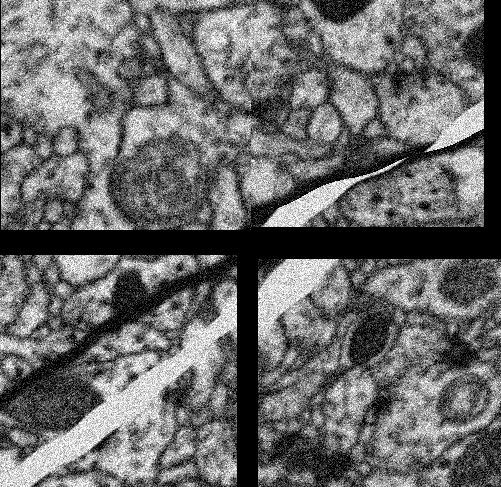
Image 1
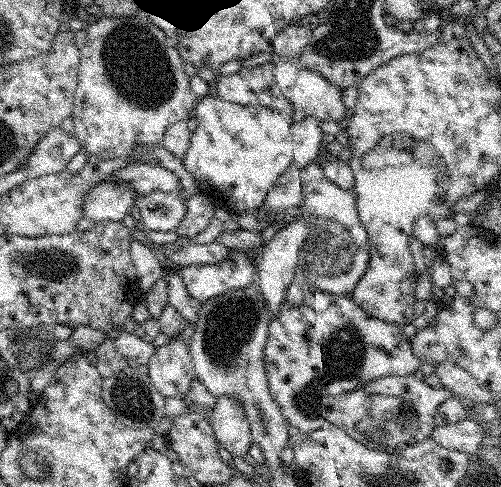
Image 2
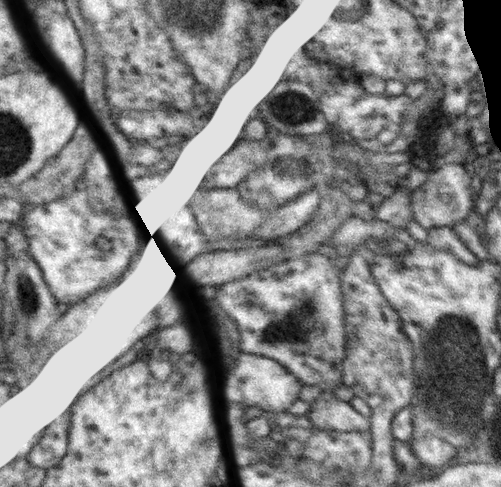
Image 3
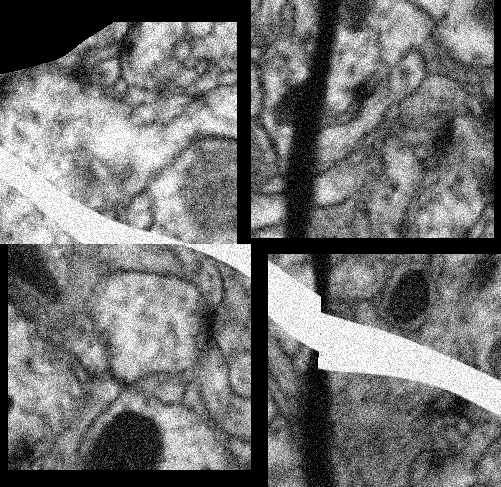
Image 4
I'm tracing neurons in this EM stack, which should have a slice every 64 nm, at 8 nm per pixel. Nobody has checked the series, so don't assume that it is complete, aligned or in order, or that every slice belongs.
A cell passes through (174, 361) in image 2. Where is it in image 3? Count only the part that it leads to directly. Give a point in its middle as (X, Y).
(223, 174)

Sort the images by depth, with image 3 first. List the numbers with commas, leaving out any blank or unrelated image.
3, 1, 4, 2

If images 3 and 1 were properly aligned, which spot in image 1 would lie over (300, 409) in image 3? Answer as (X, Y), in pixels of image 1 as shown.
(49, 279)

